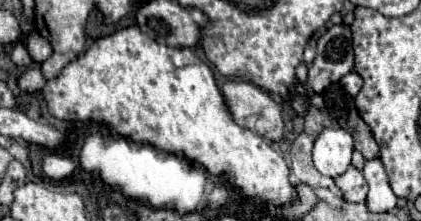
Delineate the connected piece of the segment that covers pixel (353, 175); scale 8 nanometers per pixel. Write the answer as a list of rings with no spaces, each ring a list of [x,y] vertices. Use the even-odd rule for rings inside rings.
[[[349,166],[345,174],[335,178],[335,184],[343,192],[343,198],[347,202],[365,202],[365,198],[367,198],[367,182],[365,182],[363,174],[357,168]]]

